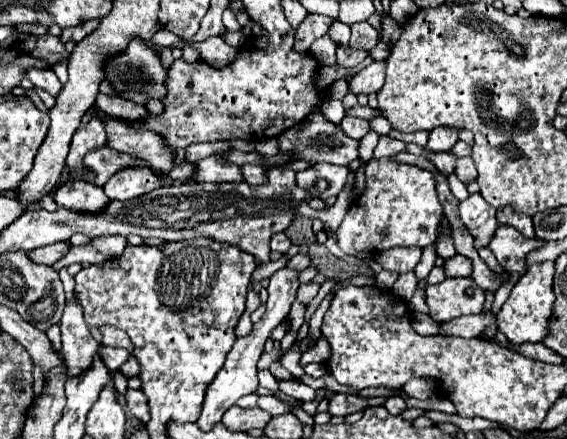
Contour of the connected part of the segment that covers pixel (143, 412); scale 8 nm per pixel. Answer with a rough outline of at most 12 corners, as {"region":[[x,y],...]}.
{"region":[[127,389],[125,401],[141,423],[149,421],[147,397]]}

